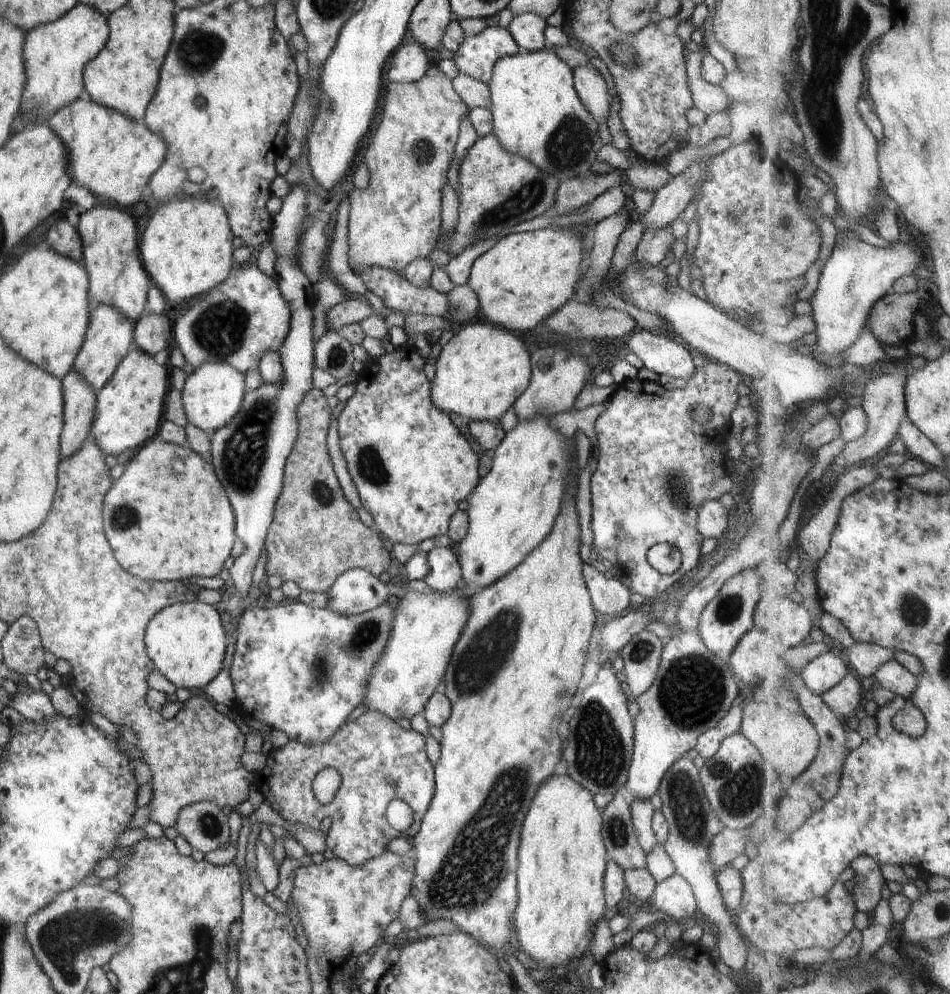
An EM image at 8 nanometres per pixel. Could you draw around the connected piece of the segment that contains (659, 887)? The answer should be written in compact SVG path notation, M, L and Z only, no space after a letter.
M678 873L656 883L650 902L675 922L693 917L698 908L692 887Z

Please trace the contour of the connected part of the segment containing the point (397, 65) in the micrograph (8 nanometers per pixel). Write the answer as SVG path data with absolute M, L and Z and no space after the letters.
M407 40L392 53L388 78L393 83L413 83L426 74L429 66L425 49L416 41Z

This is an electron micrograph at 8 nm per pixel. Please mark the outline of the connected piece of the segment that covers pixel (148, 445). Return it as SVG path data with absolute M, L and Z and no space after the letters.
M154 438L142 445L138 454L134 455L126 464L126 469L120 478L113 481L104 497L103 503L103 529L106 538L108 538L108 542L110 542L110 546L112 546L114 558L118 558L118 564L120 564L126 572L146 582L187 582L192 576L208 576L208 578L218 576L218 574L222 572L222 568L224 568L224 562L230 557L230 550L232 550L232 546L234 546L234 541L238 539L235 533L235 516L233 508L231 507L226 491L222 488L222 484L218 482L216 474L214 474L212 466L210 466L208 462L204 462L202 457L189 447L167 443L160 440L160 438Z

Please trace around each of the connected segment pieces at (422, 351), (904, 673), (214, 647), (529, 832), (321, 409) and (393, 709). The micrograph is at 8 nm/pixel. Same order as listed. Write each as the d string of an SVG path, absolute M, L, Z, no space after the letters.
M405 315L405 325L403 326L408 336L408 344L416 348L422 360L428 358L432 346L430 346L425 336L432 334L434 330L450 329L448 318L431 317L426 315Z
M894 659L887 662L877 672L875 683L891 690L896 695L912 699L917 693L920 677L908 670L900 661Z
M196 600L163 608L150 619L144 633L148 656L174 686L203 689L222 670L228 637L220 615L215 607Z
M567 774L554 775L539 786L522 823L516 869L518 904L512 922L520 950L539 964L538 978L548 968L578 961L590 946L596 923L607 911L604 875L608 854L601 835L601 812L592 796L589 790L574 782Z
M314 387L305 394L297 412L299 435L283 468L282 492L276 501L274 518L265 538L265 574L280 576L283 582L292 580L301 590L308 592L327 593L334 581L348 569L364 569L379 577L390 566L391 552L384 547L382 535L360 521L358 513L346 501L338 484L326 447L331 415L332 408L326 403L326 397L320 389Z
M461 585L448 593L434 590L417 593L409 590L402 600L395 603L389 640L381 657L374 663L371 677L367 682L365 697L361 702L368 711L379 712L398 723L401 718L413 719L425 709L425 704L435 693L436 686L444 678L454 645L466 624L469 615L467 598L468 591L464 585Z

